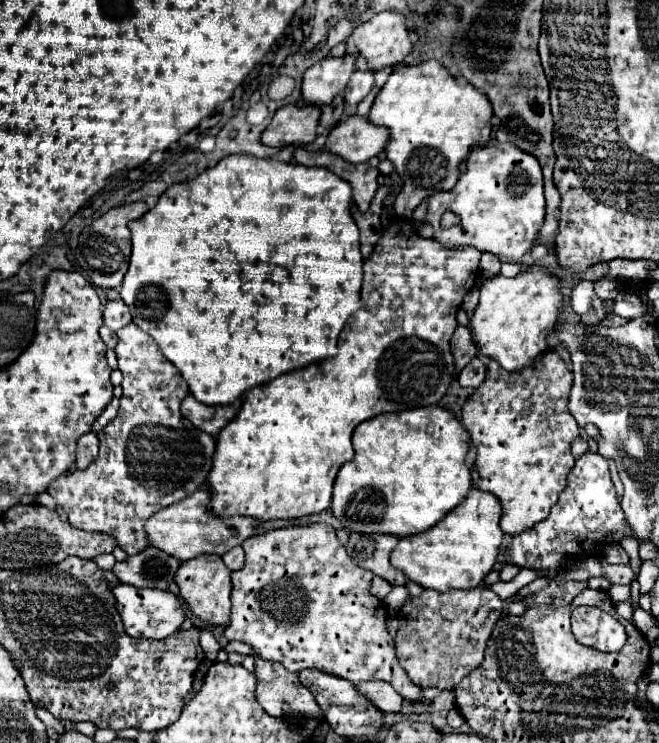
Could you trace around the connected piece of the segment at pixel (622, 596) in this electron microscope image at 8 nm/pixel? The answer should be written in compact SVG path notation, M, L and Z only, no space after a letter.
M612 585L608 590L613 601L626 600L631 597L630 585Z

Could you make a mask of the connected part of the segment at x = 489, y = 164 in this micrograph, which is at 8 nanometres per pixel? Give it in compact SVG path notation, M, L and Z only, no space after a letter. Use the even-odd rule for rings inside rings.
M488 143L472 149L466 173L460 175L458 185L448 193L430 197L426 221L434 227L434 241L446 245L446 249L474 247L480 253L492 253L502 263L516 263L532 243L544 223L544 181L538 161L508 143ZM446 211L460 217L460 223L444 229L440 219Z

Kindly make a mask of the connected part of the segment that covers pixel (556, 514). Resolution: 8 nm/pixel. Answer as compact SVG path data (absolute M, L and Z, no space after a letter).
M586 451L568 475L568 485L552 507L550 515L536 523L532 529L524 531L520 537L512 537L506 547L506 563L518 565L520 569L540 571L542 577L554 579L564 571L562 561L572 561L580 557L594 557L594 547L606 547L620 543L624 537L634 537L626 523L626 515L618 503L606 459L600 455L592 457L592 451Z

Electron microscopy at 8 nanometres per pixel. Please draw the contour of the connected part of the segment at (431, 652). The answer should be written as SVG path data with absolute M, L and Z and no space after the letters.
M482 587L446 593L426 589L418 597L406 599L396 615L400 627L394 637L402 669L418 687L454 689L458 681L482 663L486 641L500 619L500 609L502 601Z

